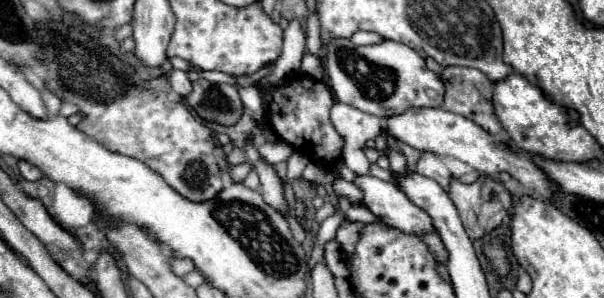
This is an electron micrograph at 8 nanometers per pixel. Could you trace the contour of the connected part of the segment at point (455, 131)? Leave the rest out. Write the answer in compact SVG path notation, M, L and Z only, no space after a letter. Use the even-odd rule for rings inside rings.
M408 109L402 115L394 115L386 119L388 133L420 151L430 151L434 155L450 155L456 157L474 169L478 169L484 175L496 175L496 173L508 173L512 179L516 179L522 187L538 193L542 199L552 199L558 187L552 187L548 179L544 179L544 171L528 159L528 153L520 151L518 147L504 143L488 131L484 131L480 125L472 123L470 119L464 119L462 115L444 111L444 109Z

